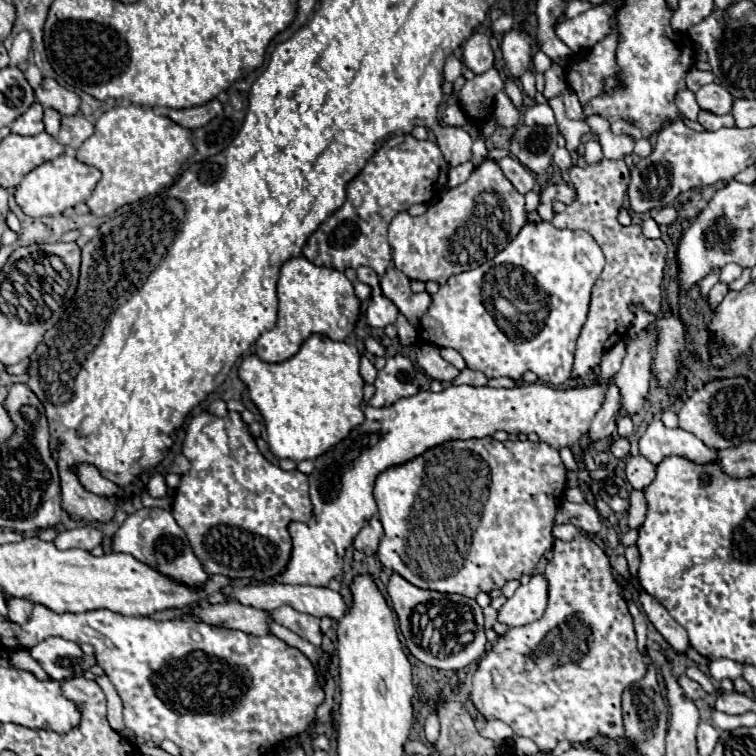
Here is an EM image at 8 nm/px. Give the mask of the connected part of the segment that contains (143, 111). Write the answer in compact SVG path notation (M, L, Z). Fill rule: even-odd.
M130 104L130 106L116 106L108 112L104 112L100 116L100 120L96 122L94 134L76 152L76 158L80 162L90 164L102 172L100 182L96 184L92 196L86 200L90 212L96 216L108 216L124 204L132 204L144 196L150 196L162 188L168 188L176 180L180 166L194 152L196 152L196 148L192 144L192 132L188 128L182 128L180 124L176 124L174 120L170 120L164 114L156 114L152 108Z

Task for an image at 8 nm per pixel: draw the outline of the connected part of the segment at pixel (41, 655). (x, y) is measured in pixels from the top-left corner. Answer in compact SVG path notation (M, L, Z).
M46 638L30 650L30 656L46 670L54 680L64 680L70 674L84 672L90 666L90 660L84 656L78 644L72 644L64 638Z

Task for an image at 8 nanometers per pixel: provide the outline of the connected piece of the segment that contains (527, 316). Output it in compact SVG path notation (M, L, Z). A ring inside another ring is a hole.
M528 222L492 260L474 270L450 276L440 286L440 290L432 296L430 308L420 320L418 334L424 342L458 350L466 366L470 370L484 372L486 378L508 376L518 380L526 370L532 370L542 382L558 388L572 374L576 338L586 322L590 290L602 268L604 254L588 232L560 230L550 222Z

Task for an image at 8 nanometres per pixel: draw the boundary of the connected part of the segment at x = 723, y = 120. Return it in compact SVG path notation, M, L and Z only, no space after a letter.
M700 112L700 116L698 116L698 122L706 128L706 130L720 130L720 128L724 128L724 126L734 126L734 118L730 116L730 114L724 114L724 116L716 116L716 114L712 114L712 112Z

